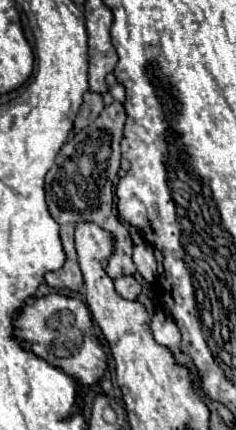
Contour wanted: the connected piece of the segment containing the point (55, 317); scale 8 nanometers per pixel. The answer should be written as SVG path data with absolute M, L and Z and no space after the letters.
M50 293L22 309L16 319L16 337L24 349L30 349L38 357L48 359L48 363L74 375L78 385L92 385L106 369L106 353L102 351L92 327L92 315L84 301Z

